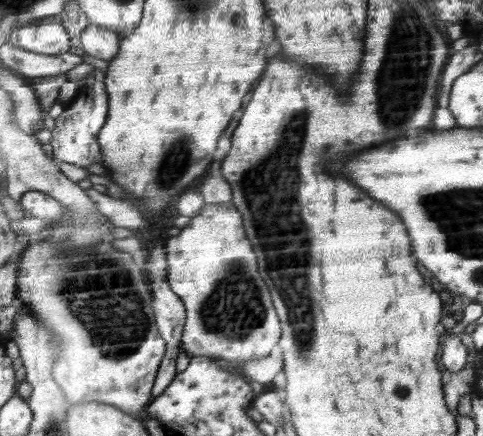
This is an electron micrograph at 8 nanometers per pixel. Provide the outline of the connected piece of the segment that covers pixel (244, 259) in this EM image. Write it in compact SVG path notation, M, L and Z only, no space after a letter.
M231 202L228 204L208 204L204 211L193 218L189 224L182 229L177 237L171 237L165 249L168 251L168 263L169 269L168 279L171 283L172 289L185 301L188 308L188 321L186 329L184 330L183 337L183 350L191 356L211 356L219 359L225 359L232 362L233 365L241 366L241 362L247 362L248 360L257 360L258 358L265 358L275 347L275 344L279 342L279 334L282 334L281 328L279 328L279 318L275 314L275 308L271 304L271 298L269 298L269 290L265 286L265 282L261 280L258 270L258 262L256 254L251 248L251 242L247 240L247 235L244 231L244 223L242 222L241 212L237 207L233 206Z

